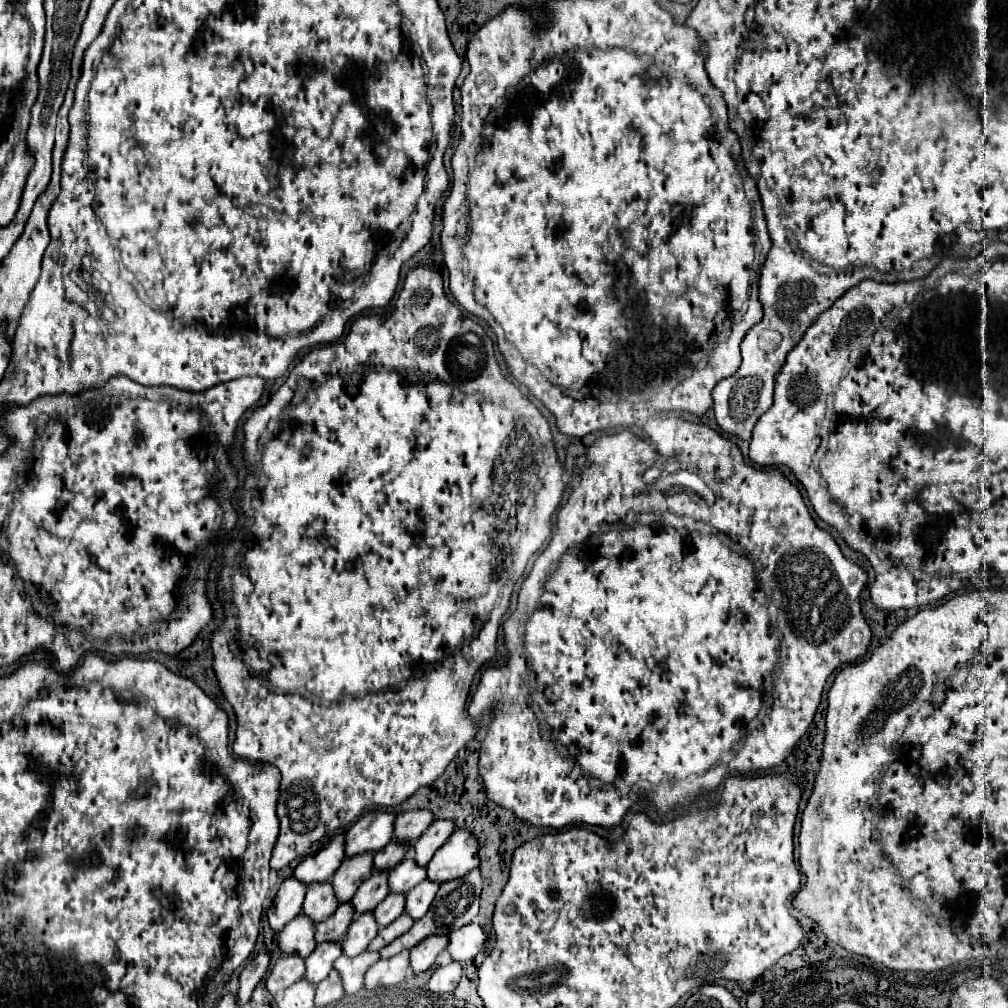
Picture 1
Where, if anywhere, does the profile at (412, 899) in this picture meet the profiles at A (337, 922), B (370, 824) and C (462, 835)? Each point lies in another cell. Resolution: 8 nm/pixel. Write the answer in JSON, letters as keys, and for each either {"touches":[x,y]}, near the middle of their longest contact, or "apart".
{"A":"apart","B":"apart","C":{"touches":[433,880]}}

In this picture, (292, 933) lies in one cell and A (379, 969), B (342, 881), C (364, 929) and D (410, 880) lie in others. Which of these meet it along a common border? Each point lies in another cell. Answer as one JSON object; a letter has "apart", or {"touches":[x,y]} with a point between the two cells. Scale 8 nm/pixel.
{"A":"apart","B":"apart","C":"apart","D":"apart"}

